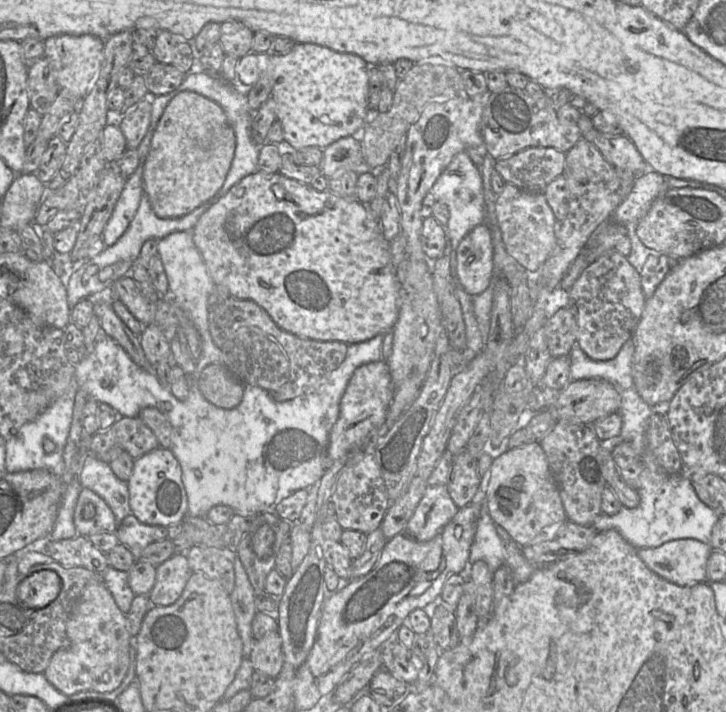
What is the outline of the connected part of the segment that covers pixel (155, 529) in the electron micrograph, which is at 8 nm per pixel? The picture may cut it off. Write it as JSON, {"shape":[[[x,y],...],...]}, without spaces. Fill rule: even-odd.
{"shape":[[[132,513],[117,526],[115,534],[119,543],[132,553],[139,554],[148,544],[167,538],[167,527],[141,523]]]}

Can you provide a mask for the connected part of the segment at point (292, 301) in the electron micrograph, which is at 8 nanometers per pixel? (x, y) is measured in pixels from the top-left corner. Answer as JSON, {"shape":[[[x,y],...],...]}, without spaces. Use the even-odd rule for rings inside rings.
{"shape":[[[256,171],[235,184],[223,197],[205,211],[194,226],[193,241],[205,262],[208,273],[217,285],[227,287],[230,294],[239,299],[249,299],[262,307],[281,329],[298,337],[317,341],[339,341],[355,344],[378,334],[391,332],[398,318],[400,283],[392,264],[390,243],[385,239],[379,220],[370,214],[367,204],[359,200],[347,200],[328,189],[319,192],[311,185],[298,182],[277,173]]]}

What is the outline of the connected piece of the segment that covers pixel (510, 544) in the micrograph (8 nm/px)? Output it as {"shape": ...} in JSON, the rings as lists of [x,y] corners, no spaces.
{"shape":[[[486,499],[481,503],[477,529],[470,547],[469,564],[478,560],[486,562],[493,573],[502,565],[508,566],[512,571],[515,585],[527,581],[541,566],[527,560],[522,547],[513,539],[501,538],[489,514]]]}

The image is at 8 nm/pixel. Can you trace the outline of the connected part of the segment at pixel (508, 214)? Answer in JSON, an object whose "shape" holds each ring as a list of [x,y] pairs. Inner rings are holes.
{"shape":[[[505,183],[502,192],[497,196],[495,202],[498,225],[502,234],[502,240],[507,253],[528,273],[532,274],[544,264],[555,245],[556,220],[553,212],[547,204],[543,193],[531,194],[521,191],[516,186]]]}

